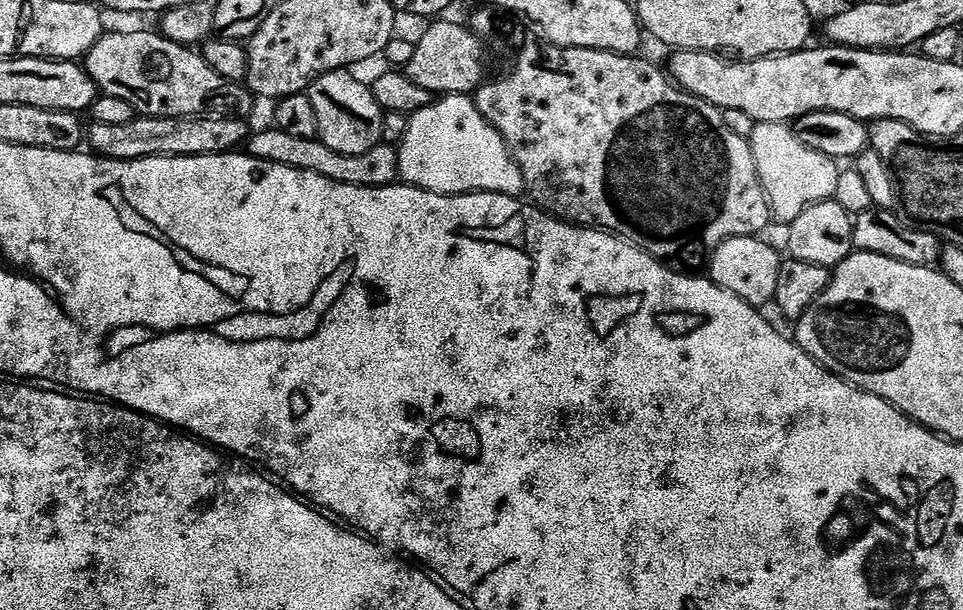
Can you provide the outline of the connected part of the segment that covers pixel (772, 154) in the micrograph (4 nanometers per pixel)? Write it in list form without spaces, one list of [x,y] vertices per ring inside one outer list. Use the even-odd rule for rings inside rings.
[[[757,124],[750,143],[760,181],[764,183],[768,203],[777,221],[790,222],[811,204],[835,197],[841,173],[837,161],[806,146],[788,124]]]

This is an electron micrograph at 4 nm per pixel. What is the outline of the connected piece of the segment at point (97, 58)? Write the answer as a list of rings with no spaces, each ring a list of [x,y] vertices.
[[[105,31],[97,44],[88,51],[86,67],[90,78],[103,95],[122,98],[130,102],[141,116],[170,118],[171,120],[190,120],[207,114],[209,117],[227,116],[229,118],[248,118],[252,112],[254,96],[247,87],[231,84],[222,74],[210,67],[199,51],[176,44],[159,31],[153,32],[112,32]]]

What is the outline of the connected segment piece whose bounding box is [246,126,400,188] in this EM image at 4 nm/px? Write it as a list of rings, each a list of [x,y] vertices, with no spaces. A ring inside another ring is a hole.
[[[269,126],[265,132],[260,132],[251,137],[246,145],[247,155],[274,162],[282,166],[290,166],[298,170],[306,170],[314,174],[322,174],[322,178],[330,178],[334,182],[342,182],[350,186],[362,186],[363,188],[387,188],[400,180],[400,154],[393,145],[382,142],[374,146],[366,154],[351,156],[350,154],[338,154],[338,150],[330,150],[320,139],[307,140],[296,138]]]

